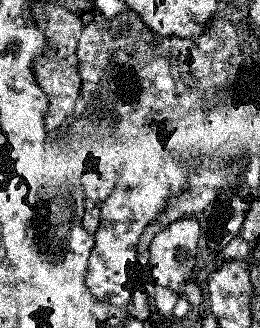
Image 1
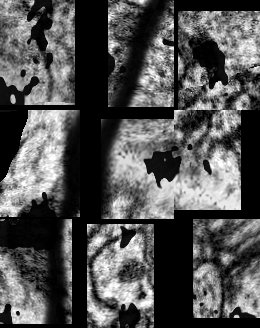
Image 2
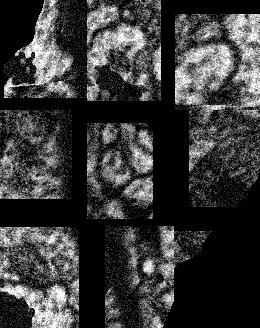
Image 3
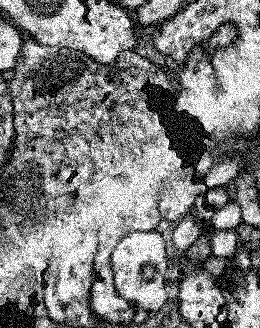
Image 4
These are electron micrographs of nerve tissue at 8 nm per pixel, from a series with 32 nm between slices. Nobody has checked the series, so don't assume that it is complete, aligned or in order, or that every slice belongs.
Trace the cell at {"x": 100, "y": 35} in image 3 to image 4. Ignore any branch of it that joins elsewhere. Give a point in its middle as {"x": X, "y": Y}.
{"x": 139, "y": 258}

